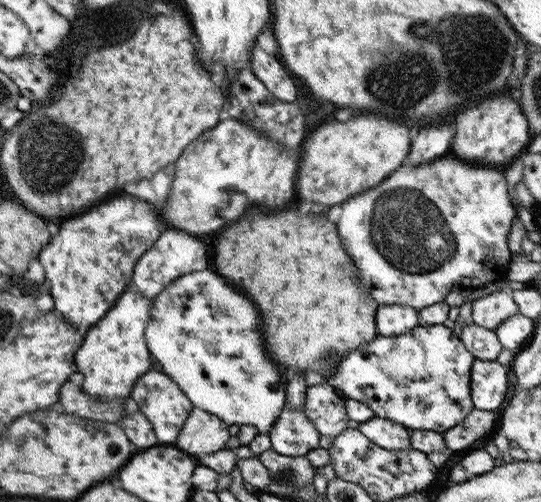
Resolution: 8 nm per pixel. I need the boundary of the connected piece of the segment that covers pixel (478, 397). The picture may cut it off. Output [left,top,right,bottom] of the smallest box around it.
[470,359,508,411]

